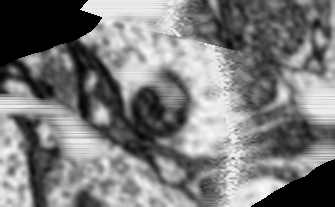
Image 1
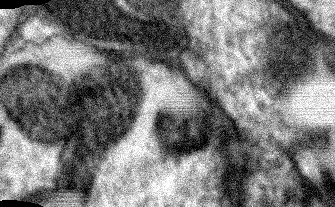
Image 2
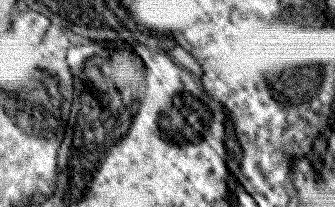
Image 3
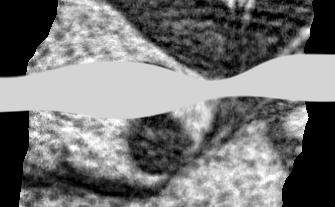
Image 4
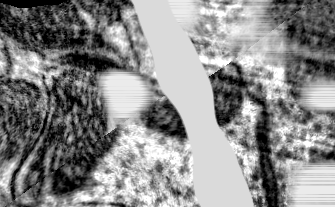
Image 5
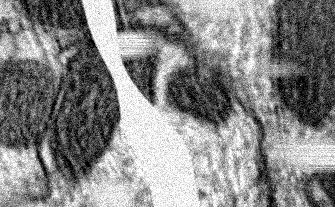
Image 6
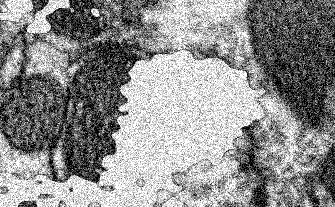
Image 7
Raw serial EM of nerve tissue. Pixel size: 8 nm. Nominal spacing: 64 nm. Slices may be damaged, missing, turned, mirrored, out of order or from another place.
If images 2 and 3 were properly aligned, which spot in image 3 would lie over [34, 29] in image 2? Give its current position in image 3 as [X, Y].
[30, 22]

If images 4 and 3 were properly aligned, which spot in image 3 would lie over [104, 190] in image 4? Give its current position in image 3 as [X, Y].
[238, 156]

